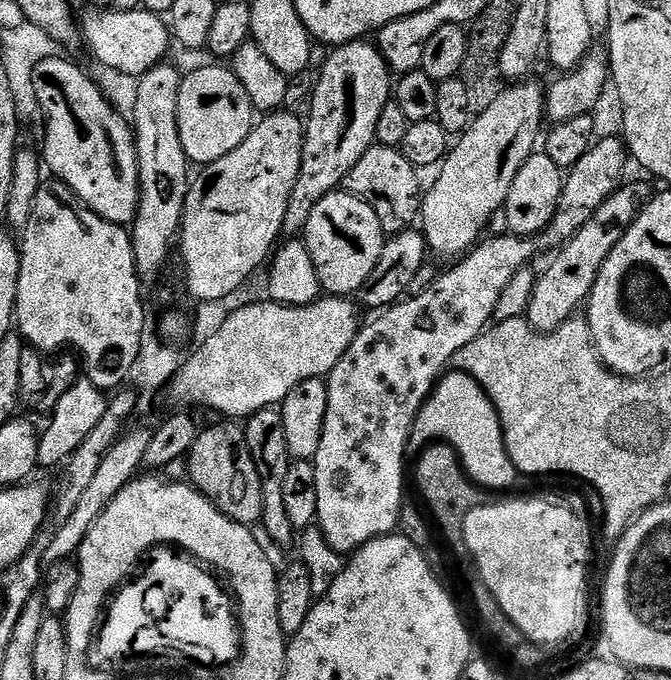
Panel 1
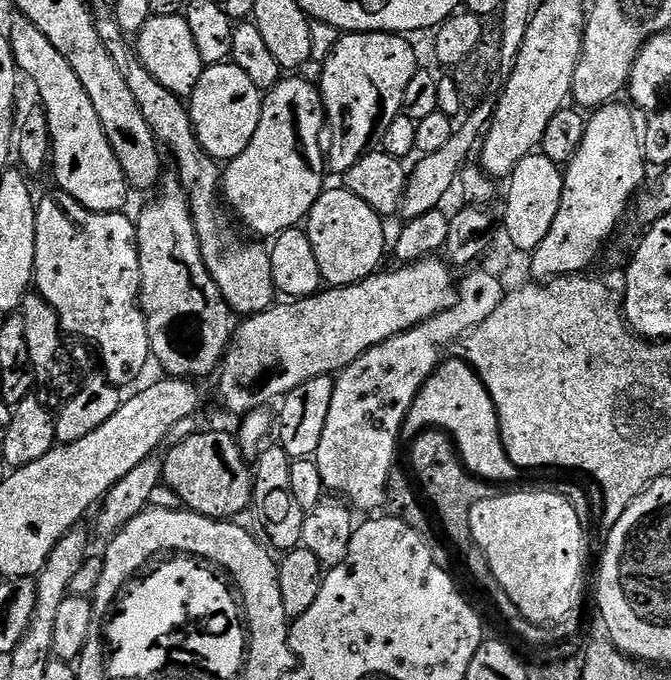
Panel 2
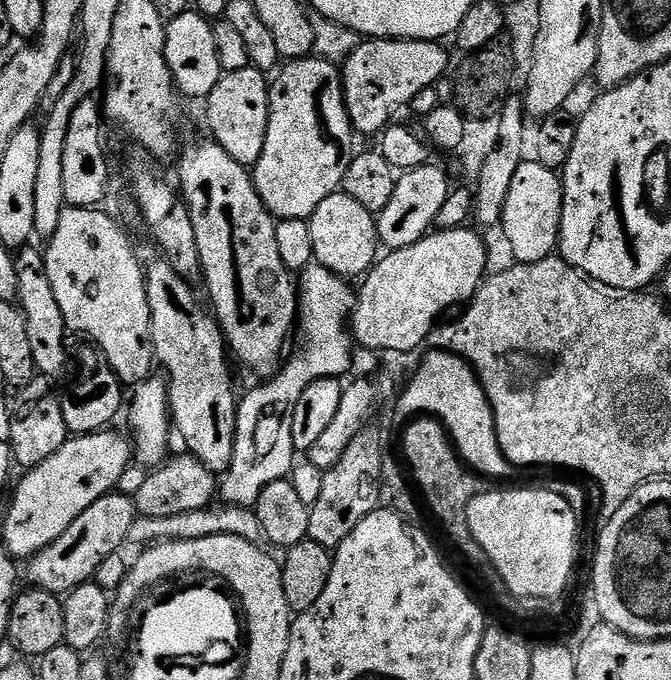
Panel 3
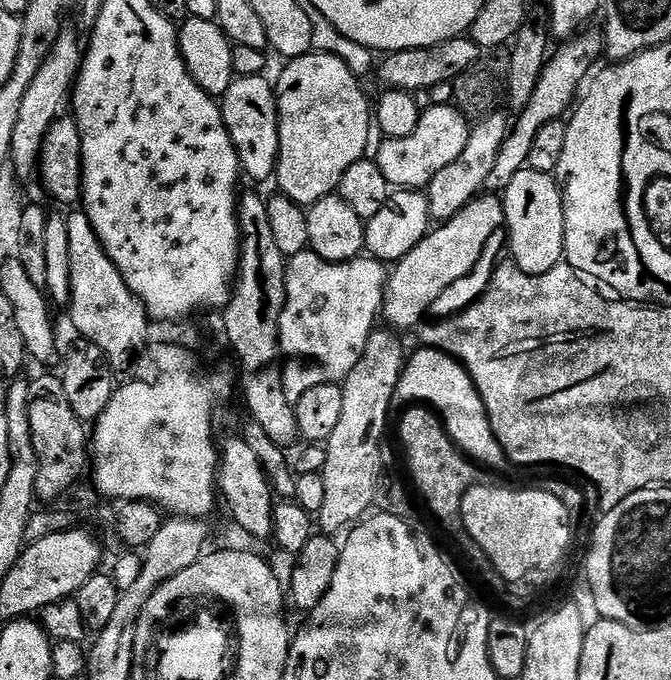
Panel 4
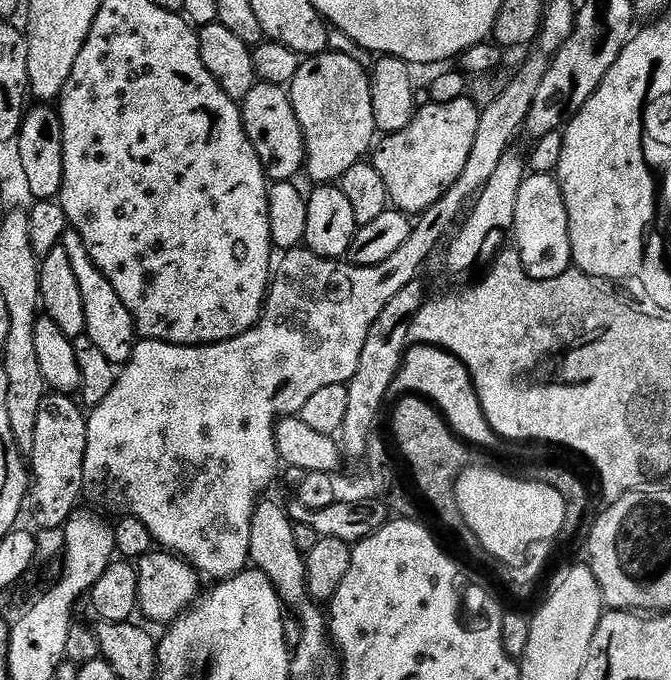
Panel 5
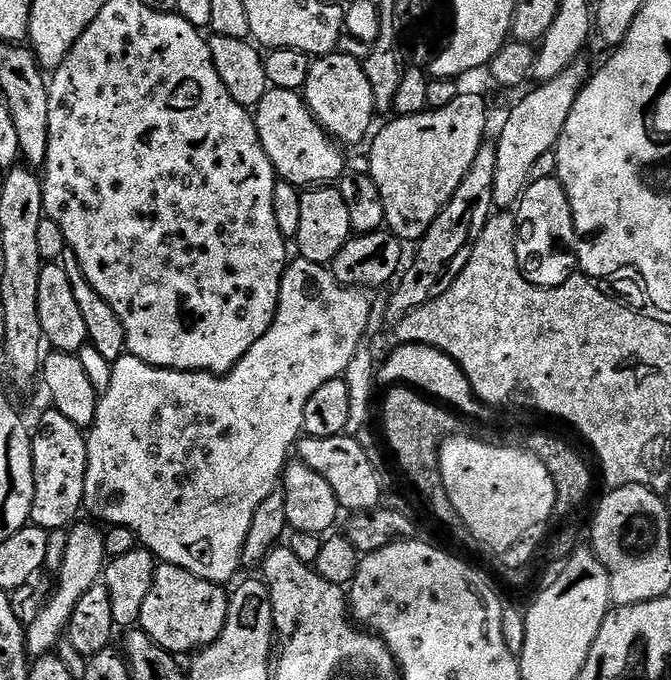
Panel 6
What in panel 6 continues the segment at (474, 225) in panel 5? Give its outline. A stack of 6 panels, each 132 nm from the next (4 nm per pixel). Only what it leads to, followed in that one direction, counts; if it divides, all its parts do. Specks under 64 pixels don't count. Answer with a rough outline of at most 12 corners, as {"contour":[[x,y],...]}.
{"contour":[[584,58],[508,108],[494,205],[511,209],[588,82]]}

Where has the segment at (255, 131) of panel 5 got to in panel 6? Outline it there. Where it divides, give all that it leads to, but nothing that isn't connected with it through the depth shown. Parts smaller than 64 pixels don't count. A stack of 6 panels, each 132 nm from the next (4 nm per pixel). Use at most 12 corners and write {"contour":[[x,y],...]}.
{"contour":[[269,87],[254,109],[281,181],[324,186],[345,149],[300,92]]}

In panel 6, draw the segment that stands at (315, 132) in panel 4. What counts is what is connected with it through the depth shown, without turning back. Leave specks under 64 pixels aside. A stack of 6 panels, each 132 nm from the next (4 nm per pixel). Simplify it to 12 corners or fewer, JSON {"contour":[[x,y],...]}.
{"contour":[[313,59],[302,95],[333,140],[365,143],[378,113],[361,61]]}

